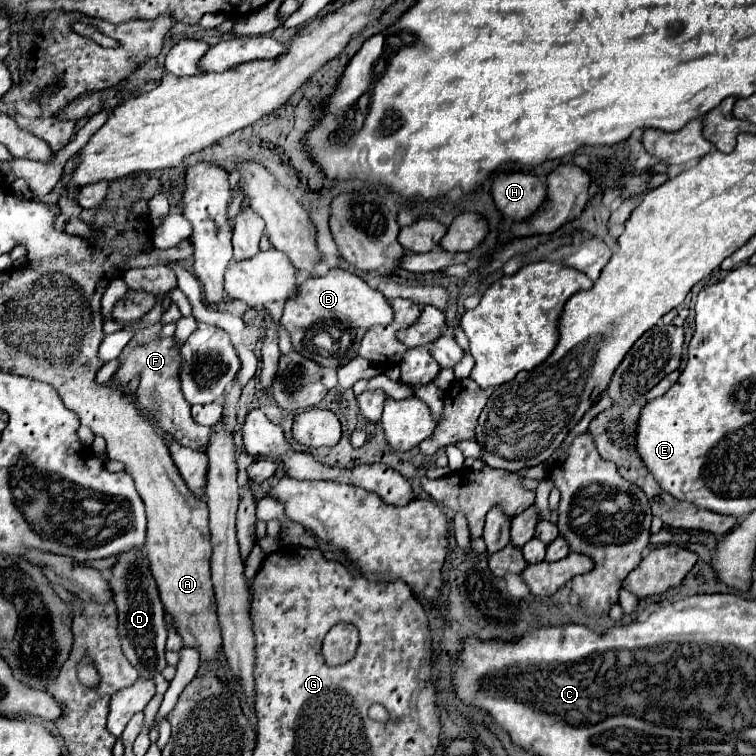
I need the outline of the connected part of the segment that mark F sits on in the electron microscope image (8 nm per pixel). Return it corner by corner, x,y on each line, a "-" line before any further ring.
152,324
148,328
140,328
130,344
122,350
122,366
112,378
118,386
128,384
136,374
140,376
140,386
136,390
136,400
142,410
154,412
156,410
156,424
170,432
182,446
188,446
198,452
206,452
206,446
210,442
210,428
200,426
190,416
190,404
184,400
184,394
180,390
180,346
174,344
174,338
160,338
162,324

